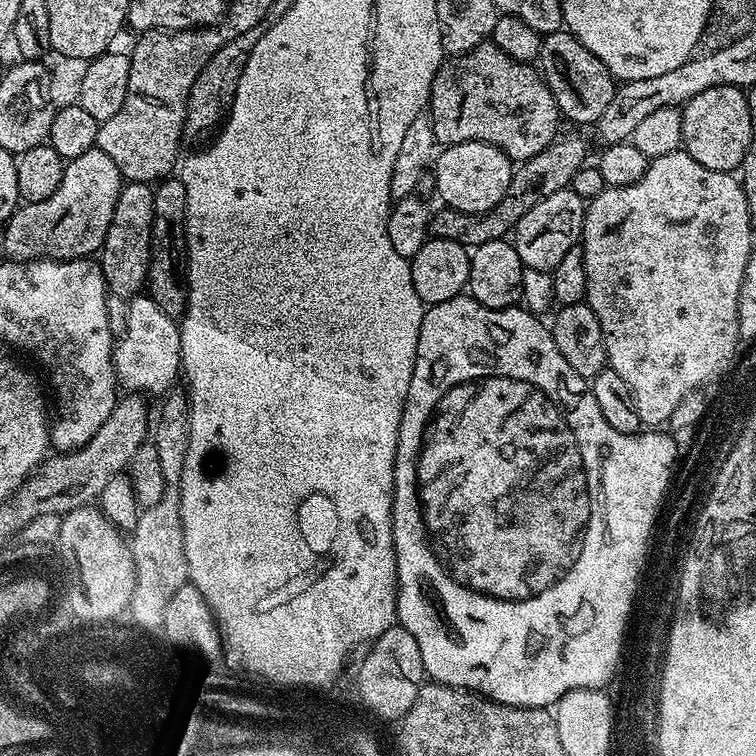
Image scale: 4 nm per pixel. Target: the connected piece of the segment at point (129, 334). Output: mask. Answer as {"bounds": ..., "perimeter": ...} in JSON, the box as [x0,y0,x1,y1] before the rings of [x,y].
{"bounds":[112,294,180,397],"perimeter":[[[141,294],[128,301],[126,332],[114,340],[112,361],[116,367],[116,379],[121,389],[145,397],[163,397],[171,392],[178,377],[180,367],[180,326],[173,317],[158,306],[151,296]]]}

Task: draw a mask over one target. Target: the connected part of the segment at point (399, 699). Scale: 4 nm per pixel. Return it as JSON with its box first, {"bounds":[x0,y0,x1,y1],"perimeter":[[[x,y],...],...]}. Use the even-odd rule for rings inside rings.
{"bounds":[355,624,426,721],"perimeter":[[[395,624],[373,641],[369,650],[364,660],[361,659],[356,671],[355,687],[358,693],[360,692],[358,700],[365,704],[367,712],[373,717],[399,721],[417,700],[417,694],[423,687],[426,676],[418,642],[408,630]]]}

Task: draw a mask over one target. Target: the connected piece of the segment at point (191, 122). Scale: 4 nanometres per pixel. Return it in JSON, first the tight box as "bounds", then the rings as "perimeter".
{"bounds":[184,23,267,141],"perimeter":[[[267,23],[250,26],[250,30],[245,30],[244,33],[230,38],[230,42],[226,42],[226,46],[222,46],[222,50],[218,50],[218,54],[214,54],[214,58],[210,58],[206,66],[202,66],[198,78],[194,78],[194,86],[190,86],[190,98],[184,120],[185,141],[204,139],[207,141],[221,127],[226,116],[226,94],[236,91],[236,83],[246,66],[246,58],[250,58],[250,50],[258,46],[262,34],[266,34],[267,29]]]}

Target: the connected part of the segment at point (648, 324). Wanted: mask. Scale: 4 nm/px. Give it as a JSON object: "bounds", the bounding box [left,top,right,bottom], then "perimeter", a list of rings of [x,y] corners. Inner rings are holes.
{"bounds":[582,150,754,425],"perimeter":[[[683,150],[651,157],[648,161],[646,174],[642,174],[642,178],[638,178],[638,182],[621,188],[605,187],[602,194],[587,201],[582,233],[582,247],[586,262],[586,290],[588,291],[586,302],[598,318],[598,326],[602,326],[602,338],[606,342],[608,367],[616,371],[618,378],[623,378],[626,381],[626,386],[630,386],[641,425],[667,425],[671,414],[687,395],[719,381],[716,379],[728,367],[727,372],[733,367],[738,356],[736,347],[742,344],[739,332],[739,294],[743,286],[743,276],[747,272],[747,263],[754,251],[752,232],[754,232],[754,226],[750,222],[743,183],[731,172],[706,170],[706,166],[702,166],[702,162],[694,162],[694,158],[690,158],[690,154]]]}

